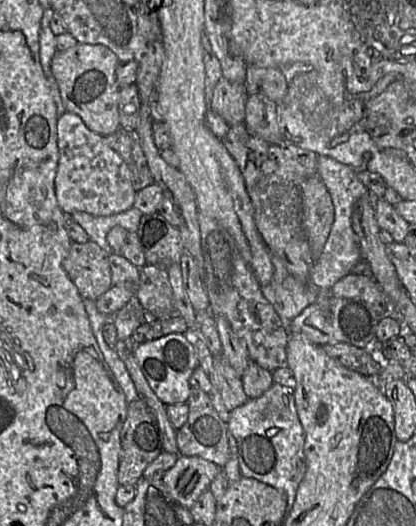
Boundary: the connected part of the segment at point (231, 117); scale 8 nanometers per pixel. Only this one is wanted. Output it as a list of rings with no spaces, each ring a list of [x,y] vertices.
[[[221,77],[214,87],[210,108],[229,125],[244,123],[248,95],[245,84]]]

